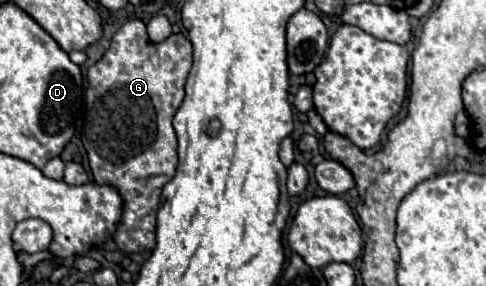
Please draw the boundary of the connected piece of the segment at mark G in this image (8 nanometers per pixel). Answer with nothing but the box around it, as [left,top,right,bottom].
[82,20,192,254]

